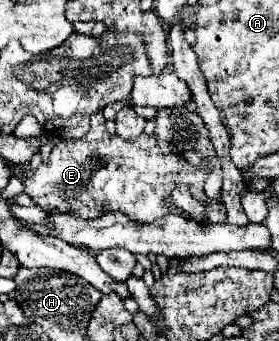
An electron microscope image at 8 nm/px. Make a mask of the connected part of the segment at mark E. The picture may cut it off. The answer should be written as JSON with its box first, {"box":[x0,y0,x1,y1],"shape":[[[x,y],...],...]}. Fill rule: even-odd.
{"box":[16,112,208,222],"shape":[[[102,112],[94,114],[92,126],[86,136],[78,140],[64,140],[54,146],[48,164],[42,164],[34,172],[16,170],[16,176],[26,176],[26,194],[34,198],[42,210],[72,212],[80,218],[98,218],[106,212],[120,210],[130,220],[154,222],[166,214],[182,214],[174,206],[166,206],[164,200],[178,184],[188,184],[192,196],[206,202],[204,180],[208,166],[190,166],[174,154],[162,154],[152,134],[142,134],[134,142],[124,142],[118,136],[108,136],[104,128]]]}

